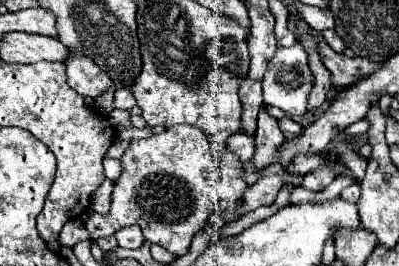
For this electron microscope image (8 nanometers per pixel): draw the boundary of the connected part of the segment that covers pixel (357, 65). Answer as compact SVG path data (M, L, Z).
M311 28L311 34L315 34L317 38L317 46L319 46L319 56L323 58L323 64L327 66L327 70L331 72L331 80L335 86L339 88L347 88L353 82L357 82L359 78L371 74L375 68L379 68L379 64L367 60L367 58L347 58L343 54L337 54L323 38L321 32Z

